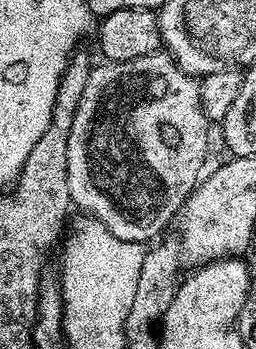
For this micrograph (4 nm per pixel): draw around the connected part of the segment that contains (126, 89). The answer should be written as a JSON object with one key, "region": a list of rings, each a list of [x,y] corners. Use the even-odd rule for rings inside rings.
{"region":[[[157,52],[138,56],[125,62],[101,61],[93,65],[90,76],[86,80],[86,88],[82,91],[82,100],[78,100],[78,108],[74,112],[74,125],[70,128],[70,144],[66,144],[66,184],[72,197],[72,206],[91,218],[96,218],[113,236],[119,240],[136,241],[143,244],[151,243],[161,237],[164,225],[175,219],[180,213],[180,206],[185,198],[196,189],[201,181],[200,169],[204,166],[204,157],[208,154],[208,127],[210,121],[204,114],[200,103],[200,82],[193,75],[186,74],[182,67],[177,66],[171,54]]]}

